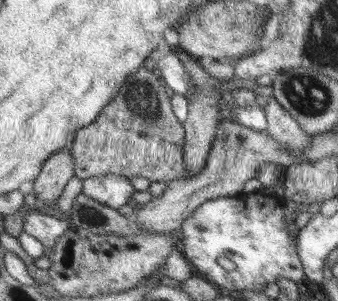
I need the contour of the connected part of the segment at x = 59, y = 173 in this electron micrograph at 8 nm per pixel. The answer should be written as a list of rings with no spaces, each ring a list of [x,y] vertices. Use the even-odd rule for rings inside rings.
[[[61,149],[59,153],[51,155],[51,157],[43,163],[37,179],[33,181],[33,193],[35,193],[35,197],[37,197],[35,201],[37,201],[39,209],[47,211],[45,207],[47,207],[47,203],[51,203],[53,209],[49,209],[49,211],[53,213],[53,211],[55,211],[55,201],[59,199],[65,183],[67,183],[73,175],[75,175],[75,163],[73,163],[71,151],[63,151],[63,149]]]

